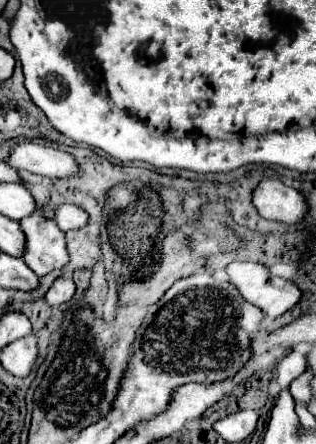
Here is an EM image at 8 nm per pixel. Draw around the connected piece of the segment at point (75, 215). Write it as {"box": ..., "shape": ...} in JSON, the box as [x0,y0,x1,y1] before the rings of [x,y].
{"box":[55,203,87,231],"shape":[[[63,203],[55,207],[55,223],[61,231],[69,231],[69,229],[79,229],[87,223],[87,213],[75,205]]]}

